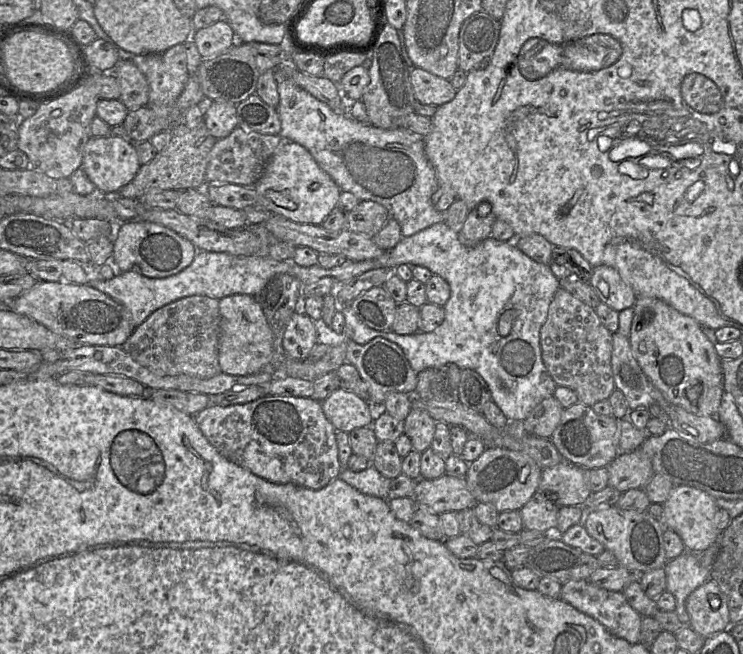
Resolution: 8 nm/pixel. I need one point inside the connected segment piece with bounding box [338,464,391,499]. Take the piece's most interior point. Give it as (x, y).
(370, 481)

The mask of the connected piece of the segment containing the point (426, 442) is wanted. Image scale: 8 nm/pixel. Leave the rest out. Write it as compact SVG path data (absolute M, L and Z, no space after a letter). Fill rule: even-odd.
M412 408L404 420L404 433L411 441L412 448L422 453L431 445L435 433L436 421L424 410Z

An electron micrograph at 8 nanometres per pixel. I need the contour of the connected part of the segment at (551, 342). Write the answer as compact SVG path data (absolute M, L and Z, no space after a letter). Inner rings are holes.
M562 287L554 294L549 305L547 318L540 331L540 345L543 362L557 386L573 390L578 402L587 406L607 400L615 390L611 369L612 333L601 323L594 309Z

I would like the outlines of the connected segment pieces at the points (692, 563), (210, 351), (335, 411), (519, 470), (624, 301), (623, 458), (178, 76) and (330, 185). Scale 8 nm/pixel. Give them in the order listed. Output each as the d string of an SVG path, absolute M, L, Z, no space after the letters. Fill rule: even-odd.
M686 550L663 567L666 574L666 591L676 599L674 610L683 625L689 624L686 610L688 596L710 579L711 569L703 566L697 553Z
M194 295L181 298L154 311L135 328L122 346L138 363L158 376L187 374L211 378L220 374L219 299Z
M340 387L321 403L325 416L334 428L346 433L371 426L377 411L369 402Z
M487 446L483 453L468 465L467 486L476 502L491 504L500 513L520 510L538 491L542 468L528 455L505 448Z
M610 266L593 267L588 283L599 300L617 312L635 304L637 295L634 290L623 281L618 271Z
M640 449L620 452L607 470L608 486L622 493L630 489L643 489L655 474L651 460Z
M183 44L162 53L134 55L131 61L149 85L147 106L173 105L192 72L186 63Z
M283 140L269 158L263 173L254 184L257 203L273 214L301 223L321 225L337 207L340 188L318 165L310 152L297 142Z

